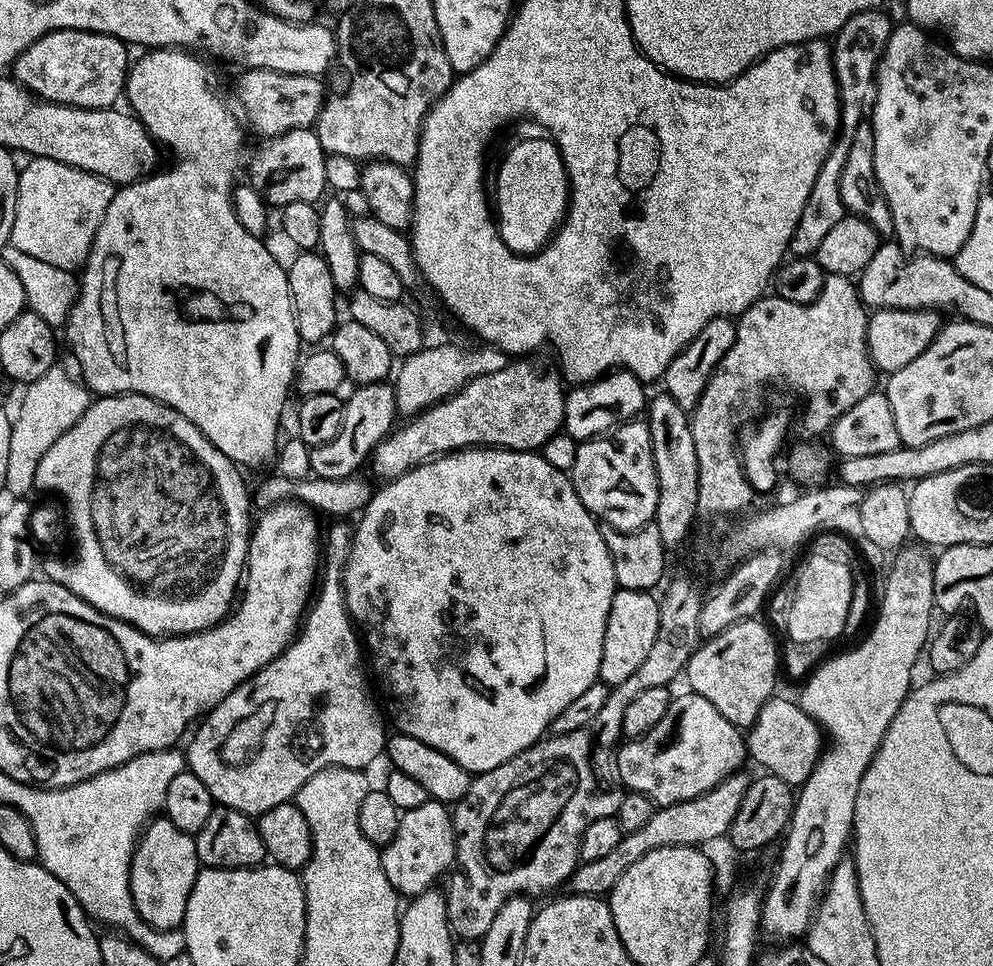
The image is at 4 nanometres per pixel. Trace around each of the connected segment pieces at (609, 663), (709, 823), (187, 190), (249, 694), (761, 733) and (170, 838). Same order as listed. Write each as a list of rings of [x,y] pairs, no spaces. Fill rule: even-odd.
[[[617,588],[614,602],[610,602],[610,614],[606,618],[606,634],[602,638],[602,662],[600,680],[609,686],[626,682],[638,666],[642,666],[654,637],[658,635],[659,599],[652,592]]]
[[[747,771],[735,772],[728,776],[718,786],[706,790],[706,794],[698,794],[698,798],[689,800],[677,800],[675,804],[665,804],[657,807],[656,813],[650,818],[650,822],[634,830],[621,835],[618,846],[608,851],[606,858],[598,858],[598,862],[581,862],[576,865],[572,875],[568,877],[566,884],[575,895],[607,897],[612,888],[642,858],[642,854],[650,854],[650,850],[658,850],[662,846],[708,846],[711,840],[727,837],[730,826],[734,822],[734,814],[738,814],[738,806],[742,806],[742,798],[746,798],[746,790],[750,783]]]
[[[158,48],[155,50],[148,50],[143,53],[144,57],[140,61],[133,63],[128,70],[128,79],[126,81],[126,101],[128,100],[127,107],[136,115],[142,122],[142,126],[146,126],[146,130],[151,134],[153,140],[156,141],[157,145],[163,146],[164,144],[168,148],[173,148],[176,151],[176,165],[173,166],[169,172],[163,172],[163,170],[157,170],[152,173],[151,176],[145,176],[143,180],[135,180],[133,184],[126,184],[115,189],[113,194],[113,200],[106,208],[105,216],[101,220],[101,224],[97,228],[97,233],[94,234],[93,244],[89,250],[88,258],[82,265],[82,273],[79,277],[79,296],[76,299],[76,303],[72,309],[69,310],[68,321],[66,323],[66,331],[68,330],[68,344],[72,347],[72,352],[76,355],[76,360],[80,363],[79,375],[82,377],[83,383],[87,385],[93,393],[99,394],[100,396],[115,396],[117,394],[135,394],[139,397],[149,396],[155,400],[161,400],[166,406],[170,406],[174,410],[178,410],[178,414],[182,414],[190,422],[194,422],[194,426],[198,426],[198,430],[202,430],[202,434],[206,434],[206,438],[210,438],[210,442],[214,442],[214,446],[218,446],[218,450],[222,450],[222,454],[226,454],[226,458],[230,458],[237,464],[237,466],[243,466],[245,469],[256,468],[259,464],[264,464],[273,459],[278,451],[278,439],[276,435],[280,432],[280,415],[284,412],[284,403],[288,400],[288,388],[293,387],[294,377],[296,374],[296,365],[301,359],[302,341],[298,330],[296,329],[296,315],[292,309],[292,295],[290,294],[290,286],[288,285],[288,274],[285,265],[279,264],[278,261],[272,257],[272,252],[263,243],[265,242],[261,237],[250,234],[250,230],[246,230],[246,226],[242,226],[242,222],[238,222],[238,214],[236,213],[236,207],[232,204],[232,195],[234,193],[234,185],[237,183],[236,171],[241,168],[246,160],[246,152],[244,156],[244,132],[246,133],[245,125],[242,123],[241,117],[234,111],[233,105],[223,100],[218,93],[215,92],[212,87],[216,84],[216,76],[208,69],[209,61],[201,58],[199,55],[193,54],[188,50],[181,50],[178,48]]]
[[[332,522],[332,525],[327,525],[326,528],[326,535],[323,537],[322,540],[322,548],[323,551],[326,553],[326,559],[323,561],[322,564],[322,583],[315,589],[314,595],[309,603],[307,615],[305,615],[301,626],[300,631],[295,633],[292,645],[286,649],[278,658],[274,658],[274,662],[270,662],[265,666],[262,670],[258,670],[255,674],[252,675],[246,682],[242,682],[235,688],[229,696],[226,698],[222,698],[222,702],[217,708],[213,708],[211,712],[208,713],[207,716],[203,717],[199,721],[198,727],[200,729],[197,730],[196,733],[192,736],[192,741],[189,742],[188,748],[186,747],[186,768],[187,771],[192,772],[198,778],[202,778],[202,786],[206,786],[206,790],[210,790],[210,794],[212,795],[213,801],[217,805],[226,807],[226,808],[233,808],[234,810],[238,810],[239,812],[245,812],[246,815],[251,816],[253,818],[259,817],[260,813],[265,812],[266,810],[274,810],[274,806],[278,806],[279,804],[287,804],[289,802],[295,801],[296,795],[298,794],[298,790],[302,790],[302,786],[306,786],[306,782],[310,777],[314,774],[318,774],[323,770],[323,768],[359,768],[361,770],[367,769],[367,764],[372,764],[375,762],[376,759],[381,759],[382,753],[385,751],[386,748],[386,731],[384,732],[384,720],[385,717],[382,715],[382,708],[381,705],[378,703],[376,705],[376,700],[372,697],[372,692],[368,689],[368,680],[364,677],[364,668],[366,664],[365,657],[362,655],[362,640],[361,637],[358,635],[358,629],[355,624],[352,622],[352,616],[348,613],[348,607],[346,606],[346,602],[344,601],[344,586],[342,583],[342,569],[344,567],[344,563],[348,560],[348,551],[350,550],[350,546],[352,545],[352,534],[354,528],[351,523],[348,522]]]
[[[773,698],[765,702],[758,718],[753,722],[751,728],[746,732],[746,752],[756,764],[761,764],[763,771],[770,776],[782,778],[782,782],[793,786],[804,784],[812,776],[812,771],[822,760],[822,749],[825,747],[826,740],[822,735],[822,729],[819,724],[814,723],[810,714],[806,714],[795,699],[779,700]]]
[[[163,814],[149,819],[140,833],[140,839],[136,841],[136,849],[132,855],[132,865],[130,866],[130,878],[128,879],[128,885],[132,891],[132,901],[139,916],[152,928],[160,931],[173,931],[181,927],[185,918],[186,902],[190,898],[194,878],[200,872],[201,867],[196,849],[196,838],[193,833],[178,830],[178,826],[174,826],[174,822],[170,822]]]

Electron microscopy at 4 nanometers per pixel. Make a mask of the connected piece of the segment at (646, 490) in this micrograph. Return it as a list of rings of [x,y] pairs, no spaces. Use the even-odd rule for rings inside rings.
[[[643,419],[629,420],[595,439],[577,443],[570,479],[586,510],[607,527],[636,532],[653,523],[658,506],[658,482],[650,430]]]

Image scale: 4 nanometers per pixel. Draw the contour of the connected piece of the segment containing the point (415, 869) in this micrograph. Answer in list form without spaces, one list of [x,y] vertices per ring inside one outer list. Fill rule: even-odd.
[[[429,798],[422,806],[400,813],[398,831],[380,854],[380,865],[390,886],[404,898],[422,894],[427,888],[437,887],[440,875],[456,862],[456,831],[452,828],[449,805]]]

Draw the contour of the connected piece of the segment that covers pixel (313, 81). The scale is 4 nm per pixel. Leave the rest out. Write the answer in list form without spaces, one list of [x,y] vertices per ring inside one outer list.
[[[250,68],[239,74],[241,76],[240,81],[236,84],[237,101],[235,100],[235,103],[238,108],[238,103],[240,103],[239,111],[242,113],[247,127],[251,131],[253,128],[260,138],[281,136],[290,130],[299,128],[312,128],[318,114],[324,108],[326,84],[319,76],[278,74],[274,70],[265,68]]]

